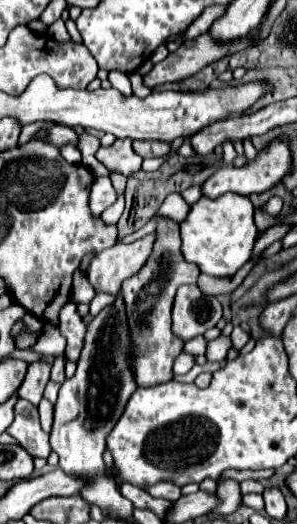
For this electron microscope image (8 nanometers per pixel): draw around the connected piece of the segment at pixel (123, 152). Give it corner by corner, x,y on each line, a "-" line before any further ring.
116,140
110,148
100,148
96,152
96,158
108,170
116,170
126,176
130,176
132,172
138,172
142,164
142,158
132,148
132,140

